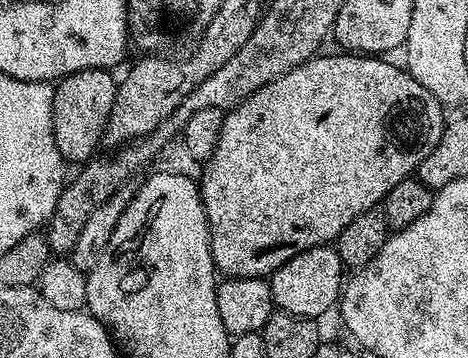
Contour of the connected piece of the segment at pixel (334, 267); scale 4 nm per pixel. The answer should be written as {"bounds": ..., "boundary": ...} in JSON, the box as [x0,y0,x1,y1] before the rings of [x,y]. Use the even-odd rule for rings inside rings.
{"bounds":[268,246,343,318],"boundary":[[[322,246],[303,250],[295,254],[283,266],[279,266],[268,277],[269,289],[274,305],[280,311],[292,316],[307,316],[310,318],[321,318],[321,315],[329,307],[336,305],[341,299],[343,291],[343,265],[336,247]]]}

